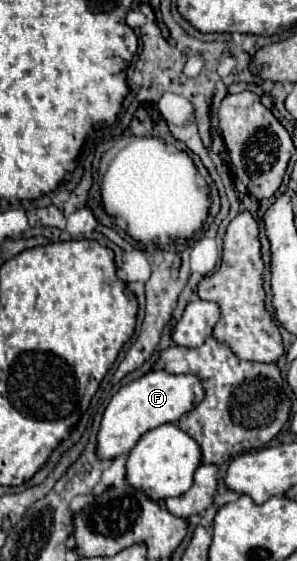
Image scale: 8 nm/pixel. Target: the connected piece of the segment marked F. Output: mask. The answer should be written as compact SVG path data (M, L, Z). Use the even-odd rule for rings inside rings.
M164 369L146 373L144 377L120 387L102 417L98 433L98 457L114 459L122 453L128 453L146 431L152 431L164 423L176 423L182 415L190 413L202 399L204 387L196 375L172 375Z

